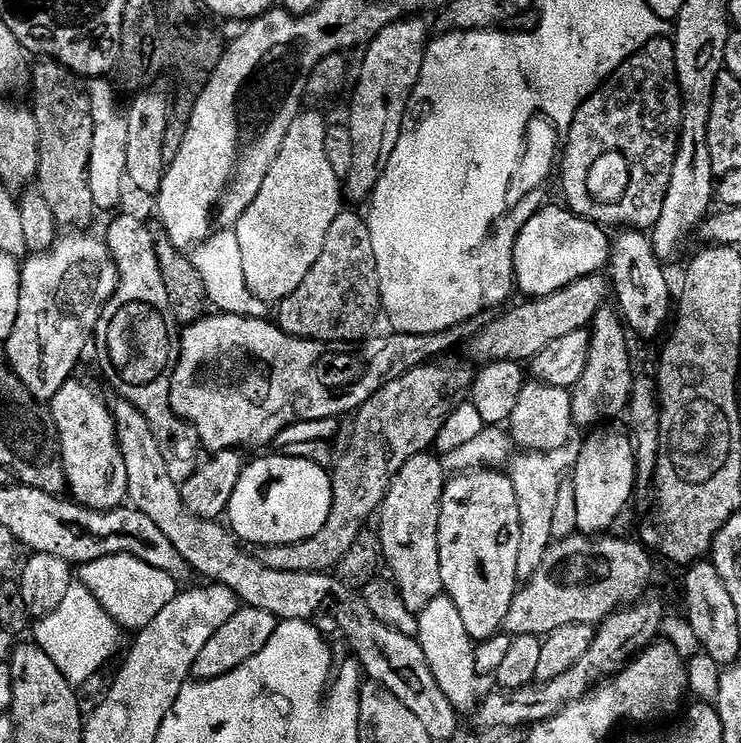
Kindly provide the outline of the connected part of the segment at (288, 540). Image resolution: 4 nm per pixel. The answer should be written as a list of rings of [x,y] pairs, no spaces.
[[[275,454],[275,456],[264,456],[253,464],[252,461],[245,463],[242,474],[234,486],[234,494],[230,494],[226,524],[237,541],[245,545],[297,544],[318,534],[318,530],[326,526],[326,518],[330,518],[331,509],[332,477],[329,469],[307,461],[306,458]]]

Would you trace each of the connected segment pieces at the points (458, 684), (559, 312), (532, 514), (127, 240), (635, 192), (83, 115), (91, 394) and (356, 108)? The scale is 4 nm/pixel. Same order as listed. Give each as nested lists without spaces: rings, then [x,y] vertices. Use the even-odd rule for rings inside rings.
[[[446,594],[434,598],[415,617],[414,635],[426,654],[426,662],[438,686],[442,686],[442,694],[446,694],[449,702],[456,707],[457,713],[471,713],[478,704],[478,675],[475,668],[477,645],[470,638],[470,634],[466,634],[466,625],[462,623],[462,614],[458,614],[458,606],[454,606],[454,602]]]
[[[597,274],[582,278],[578,282],[570,282],[570,286],[549,296],[525,299],[525,304],[520,304],[509,312],[501,311],[497,314],[494,322],[490,322],[490,326],[486,326],[472,339],[466,351],[480,366],[502,360],[532,362],[543,347],[549,345],[554,338],[587,329],[593,317],[605,307],[607,300],[604,299],[607,296],[609,299],[609,281],[603,275]]]
[[[520,450],[509,459],[506,465],[506,475],[514,486],[514,498],[518,498],[518,522],[520,523],[518,577],[521,581],[530,579],[538,570],[538,566],[542,566],[542,558],[549,544],[553,543],[550,529],[562,477],[556,473],[552,460],[551,455],[542,452]]]
[[[120,216],[108,228],[106,243],[110,254],[116,263],[120,275],[112,297],[107,300],[103,308],[99,309],[94,320],[94,330],[102,330],[110,326],[112,320],[128,306],[142,304],[142,306],[167,305],[168,299],[162,286],[162,270],[158,266],[159,254],[155,248],[156,236],[136,216]]]
[[[657,38],[642,50],[638,50],[614,74],[610,74],[607,80],[597,88],[596,93],[582,102],[580,109],[574,114],[574,122],[566,130],[566,139],[562,144],[562,159],[558,164],[558,176],[560,172],[560,184],[564,187],[564,200],[568,211],[575,216],[581,216],[601,226],[608,224],[620,224],[624,230],[651,230],[655,228],[658,218],[662,214],[662,202],[666,198],[666,190],[670,186],[670,174],[676,157],[676,143],[680,141],[680,114],[682,101],[680,98],[680,83],[676,80],[676,46],[671,39]]]
[[[45,59],[30,72],[31,107],[38,122],[38,189],[53,211],[57,225],[80,226],[94,212],[88,181],[88,163],[94,138],[93,101],[79,88],[77,77],[55,60]]]
[[[73,378],[66,381],[59,390],[54,394],[54,398],[50,402],[50,419],[55,432],[58,437],[58,451],[60,453],[60,460],[64,463],[64,479],[66,481],[67,491],[70,493],[71,499],[75,500],[77,504],[81,504],[84,508],[92,508],[95,512],[109,512],[112,508],[119,508],[128,499],[128,483],[126,482],[126,464],[120,453],[120,447],[116,441],[116,427],[112,421],[112,409],[104,400],[91,388],[88,384],[83,384],[79,378]]]
[[[405,18],[386,26],[363,49],[364,61],[360,64],[360,77],[356,80],[356,93],[352,96],[352,113],[346,119],[354,142],[354,160],[342,180],[342,192],[354,203],[360,204],[371,197],[384,173],[394,146],[402,130],[404,115],[412,92],[422,74],[424,54],[428,51],[430,35],[420,18]]]

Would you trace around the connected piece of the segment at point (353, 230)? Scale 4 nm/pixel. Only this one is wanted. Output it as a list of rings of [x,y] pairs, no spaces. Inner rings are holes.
[[[342,210],[326,233],[318,262],[314,262],[310,274],[302,278],[302,286],[280,301],[279,326],[286,334],[302,340],[356,342],[365,335],[363,332],[371,326],[376,311],[379,313],[381,308],[374,242],[370,242],[368,221],[361,213],[359,216],[356,212]]]

